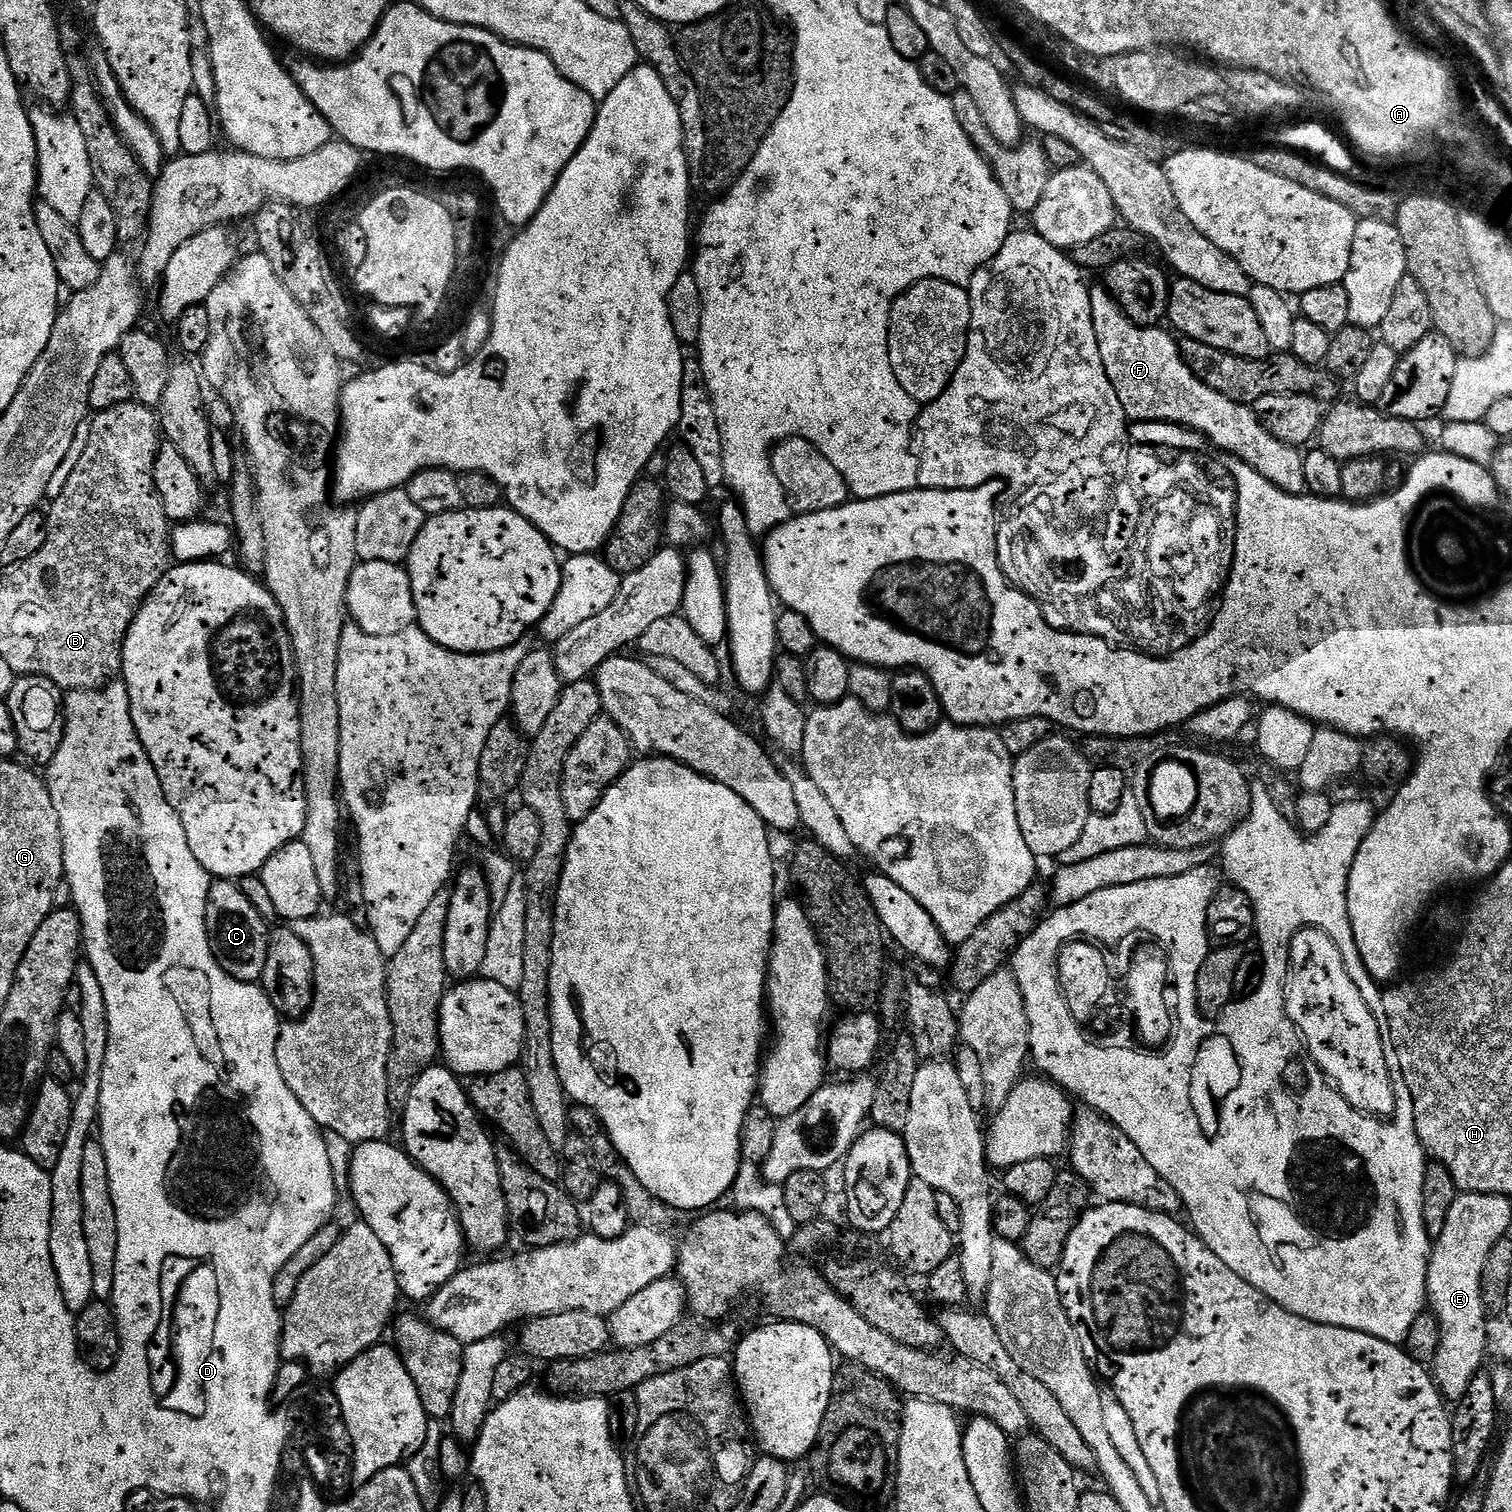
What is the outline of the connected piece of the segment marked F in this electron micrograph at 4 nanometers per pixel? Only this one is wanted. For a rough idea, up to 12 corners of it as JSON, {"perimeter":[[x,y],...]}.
{"perimeter":[[1103,286],[1090,310],[1129,421],[1202,433],[1295,496],[1305,453],[1197,378]]}

